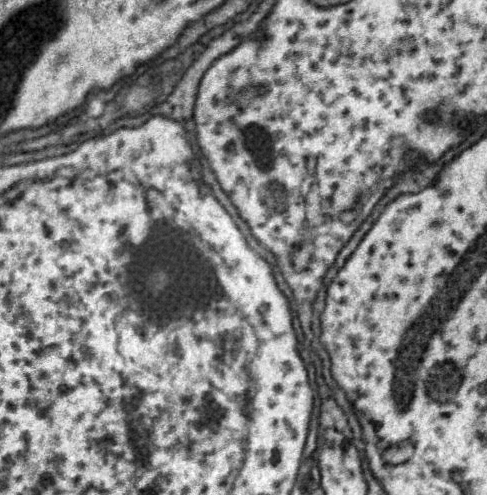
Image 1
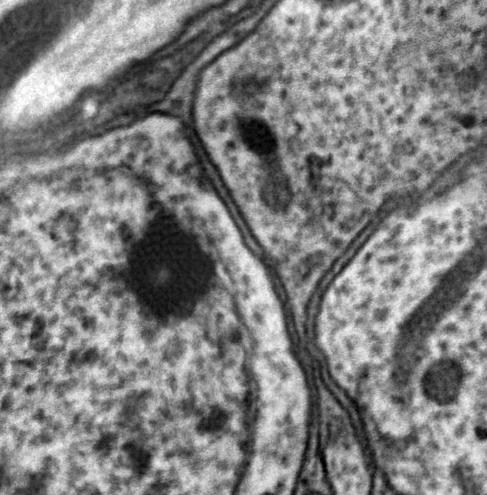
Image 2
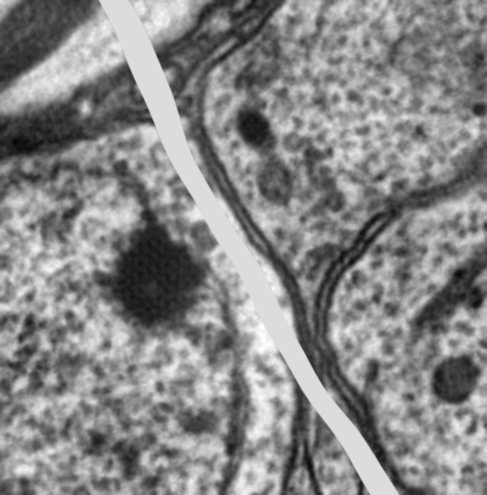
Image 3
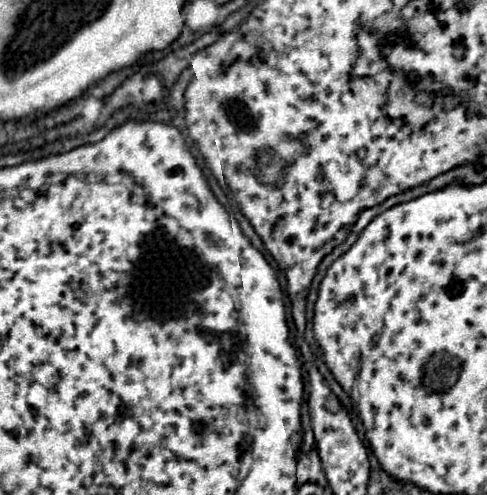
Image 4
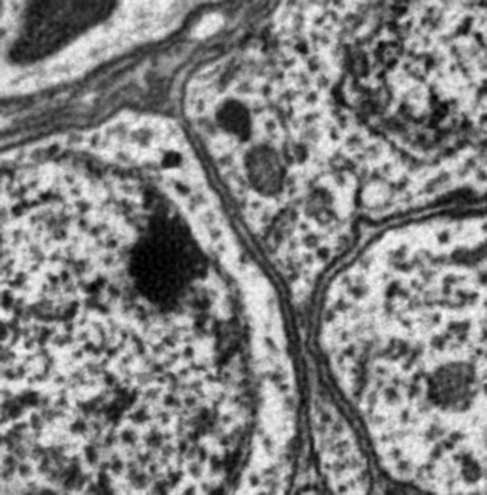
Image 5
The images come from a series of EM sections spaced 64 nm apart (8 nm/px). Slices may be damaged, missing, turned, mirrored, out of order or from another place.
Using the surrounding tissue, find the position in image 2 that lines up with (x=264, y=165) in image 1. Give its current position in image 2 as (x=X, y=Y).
(x=269, y=166)

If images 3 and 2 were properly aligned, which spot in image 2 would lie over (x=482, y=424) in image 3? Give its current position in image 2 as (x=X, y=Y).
(x=471, y=427)

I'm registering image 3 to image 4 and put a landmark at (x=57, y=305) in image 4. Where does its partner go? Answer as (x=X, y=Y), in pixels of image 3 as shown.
(x=54, y=295)

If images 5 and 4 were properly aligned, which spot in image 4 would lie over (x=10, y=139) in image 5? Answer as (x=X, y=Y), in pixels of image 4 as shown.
(x=11, y=155)

